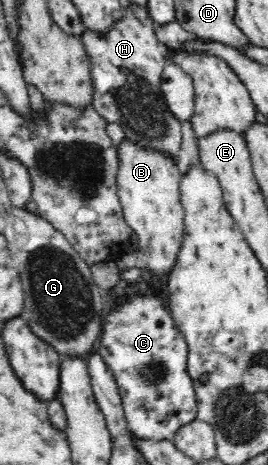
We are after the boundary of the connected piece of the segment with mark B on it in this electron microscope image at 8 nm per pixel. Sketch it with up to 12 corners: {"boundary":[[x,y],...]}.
{"boundary":[[123,138],[116,185],[138,248],[119,270],[167,276],[184,236],[173,156]]}

